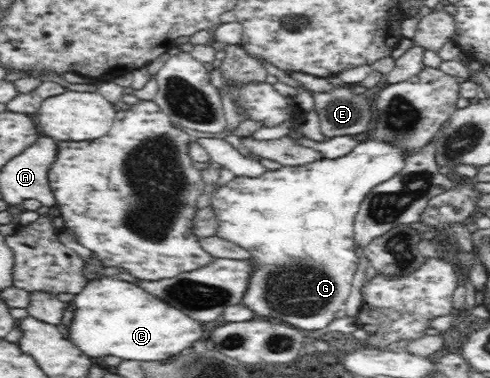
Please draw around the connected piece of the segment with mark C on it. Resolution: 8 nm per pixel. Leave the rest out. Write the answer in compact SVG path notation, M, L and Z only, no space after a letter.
M105 277L87 281L86 286L74 295L70 303L74 306L72 322L67 326L68 339L90 358L118 356L122 360L156 361L166 360L174 354L180 354L184 348L192 346L202 338L204 330L198 320L192 319L178 308L158 300L148 294L142 286L126 281L125 277Z

